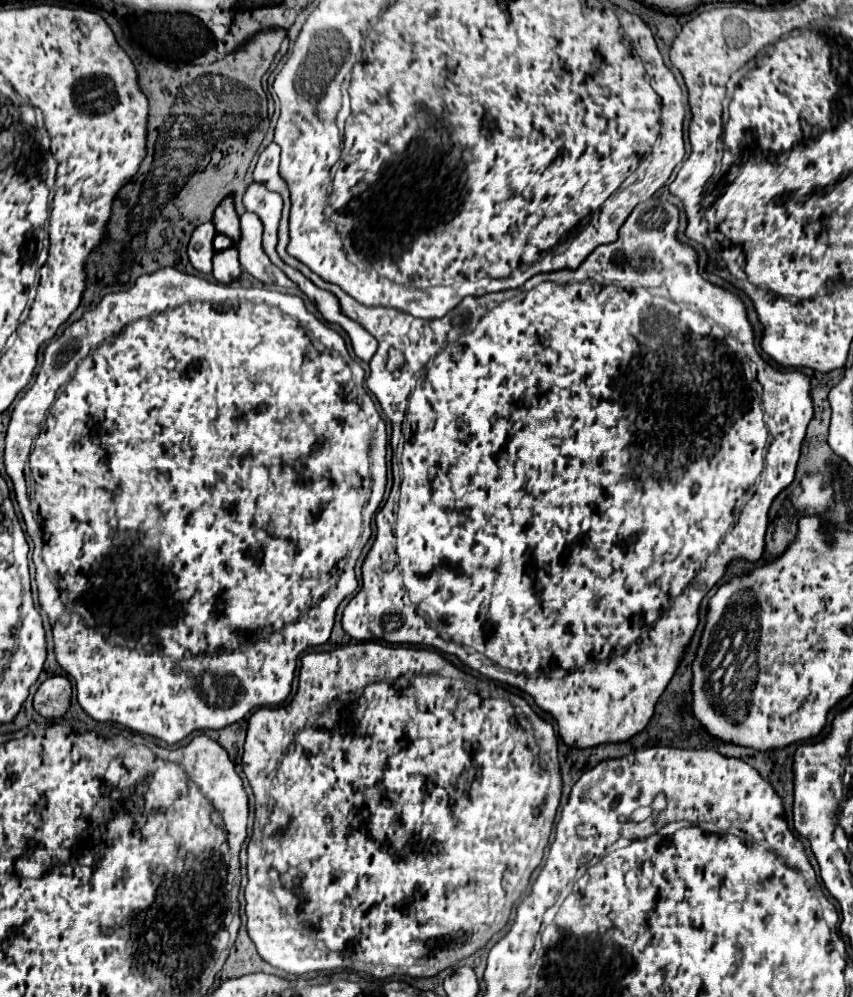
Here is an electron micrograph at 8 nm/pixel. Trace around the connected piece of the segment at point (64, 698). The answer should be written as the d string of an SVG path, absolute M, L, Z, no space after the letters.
M65 676L47 678L35 692L33 708L43 718L61 718L69 710L71 682Z

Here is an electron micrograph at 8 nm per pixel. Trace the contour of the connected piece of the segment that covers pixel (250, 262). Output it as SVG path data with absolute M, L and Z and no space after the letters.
M245 212L241 216L241 240L235 244L239 250L239 262L243 270L247 270L253 278L257 278L263 284L277 284L281 288L293 288L295 284L277 268L271 264L269 256L263 250L263 226L257 216L251 212Z

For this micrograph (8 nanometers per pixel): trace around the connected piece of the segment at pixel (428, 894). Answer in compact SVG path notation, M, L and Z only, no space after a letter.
M357 642L341 648L333 648L329 652L309 652L301 658L301 670L299 670L299 688L297 694L293 696L291 704L285 706L285 710L257 710L249 718L247 726L247 738L245 738L245 748L243 748L243 774L249 780L249 786L253 788L255 794L255 826L253 834L247 846L247 876L249 884L245 888L245 912L247 912L247 934L257 946L257 954L269 962L271 966L285 970L289 974L311 974L311 972L323 972L323 970L355 970L355 972L365 972L377 980L387 980L391 976L411 976L411 978L433 978L441 970L457 964L463 958L473 956L479 948L483 948L499 930L505 928L509 922L513 904L521 898L525 892L529 878L533 870L541 864L545 846L549 844L549 834L557 816L557 808L561 802L561 772L559 772L559 760L557 760L557 738L553 740L541 740L537 738L539 734L535 732L535 726L531 718L537 718L537 714L531 710L531 706L517 694L507 692L505 688L497 686L491 680L479 680L477 684L469 684L465 680L465 672L455 668L449 660L445 660L439 652L427 650L427 648L401 648L401 646L383 646L377 642Z

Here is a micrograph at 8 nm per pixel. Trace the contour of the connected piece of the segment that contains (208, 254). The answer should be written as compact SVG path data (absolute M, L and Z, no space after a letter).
M211 222L201 224L201 228L197 228L193 232L189 248L187 248L187 254L189 254L189 260L191 260L193 268L203 272L203 274L213 272L213 256L215 256L213 238L215 238L215 234L217 234L217 230L213 228Z

